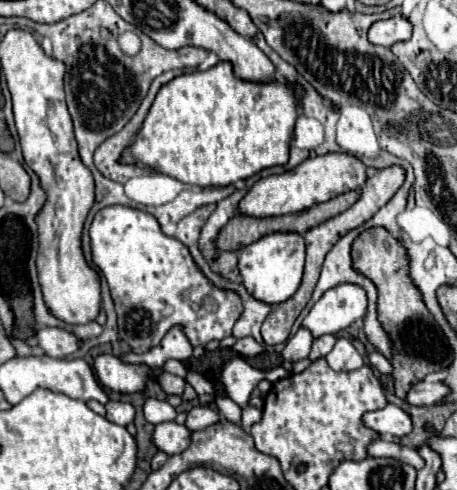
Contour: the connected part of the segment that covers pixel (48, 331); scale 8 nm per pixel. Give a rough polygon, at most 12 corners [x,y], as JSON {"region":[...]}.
{"region":[[38,328],[38,346],[52,358],[64,358],[80,348],[74,332]]}

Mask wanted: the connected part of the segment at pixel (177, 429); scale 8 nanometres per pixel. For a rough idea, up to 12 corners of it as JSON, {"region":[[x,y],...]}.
{"region":[[160,422],[154,444],[166,454],[190,446],[192,432],[178,422]]}

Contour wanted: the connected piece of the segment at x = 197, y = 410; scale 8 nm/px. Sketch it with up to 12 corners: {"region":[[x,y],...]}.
{"region":[[210,404],[194,406],[186,426],[194,432],[220,420]]}

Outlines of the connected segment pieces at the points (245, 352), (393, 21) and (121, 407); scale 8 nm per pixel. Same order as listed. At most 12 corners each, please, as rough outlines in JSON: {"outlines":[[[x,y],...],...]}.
{"outlines":[[[252,336],[240,338],[234,352],[240,356],[256,356],[262,346]],[[404,16],[378,20],[368,30],[368,40],[378,46],[412,36]],[[108,402],[106,418],[126,426],[134,418],[128,402]]]}

